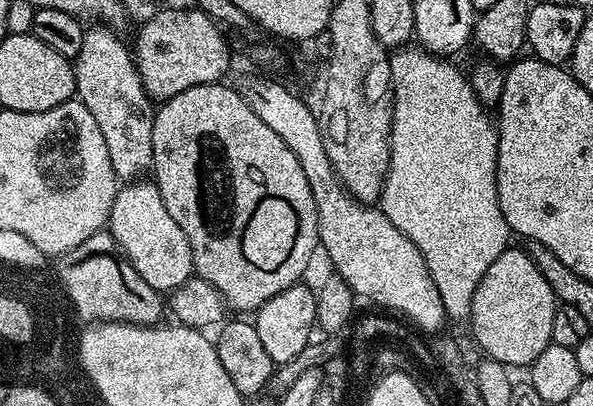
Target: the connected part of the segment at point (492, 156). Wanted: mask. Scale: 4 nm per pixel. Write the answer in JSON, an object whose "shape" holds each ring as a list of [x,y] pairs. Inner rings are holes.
{"shape":[[[405,47],[391,54],[392,150],[390,167],[380,192],[378,208],[418,247],[449,318],[467,322],[472,315],[474,291],[486,267],[509,248],[510,230],[498,203],[496,190],[497,122],[474,95],[465,70],[423,47]]]}

